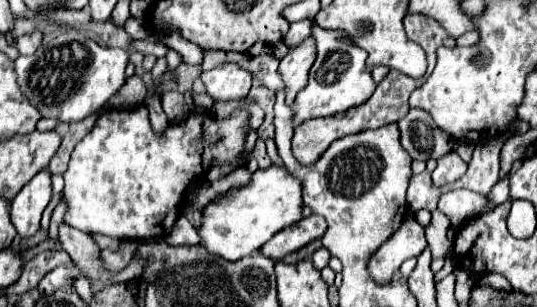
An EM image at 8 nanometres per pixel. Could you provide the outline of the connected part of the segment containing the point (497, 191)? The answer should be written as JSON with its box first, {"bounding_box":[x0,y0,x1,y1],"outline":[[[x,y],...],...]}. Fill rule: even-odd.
{"bounding_box":[476,177,510,215],"outline":[[[506,177],[506,181],[498,181],[498,183],[492,187],[492,191],[486,195],[488,203],[486,203],[486,205],[482,207],[482,211],[476,213],[476,215],[482,215],[482,213],[486,213],[486,211],[490,211],[490,209],[494,209],[494,207],[506,203],[506,201],[508,201],[508,193],[510,193],[510,185],[508,185],[508,177]]]}

